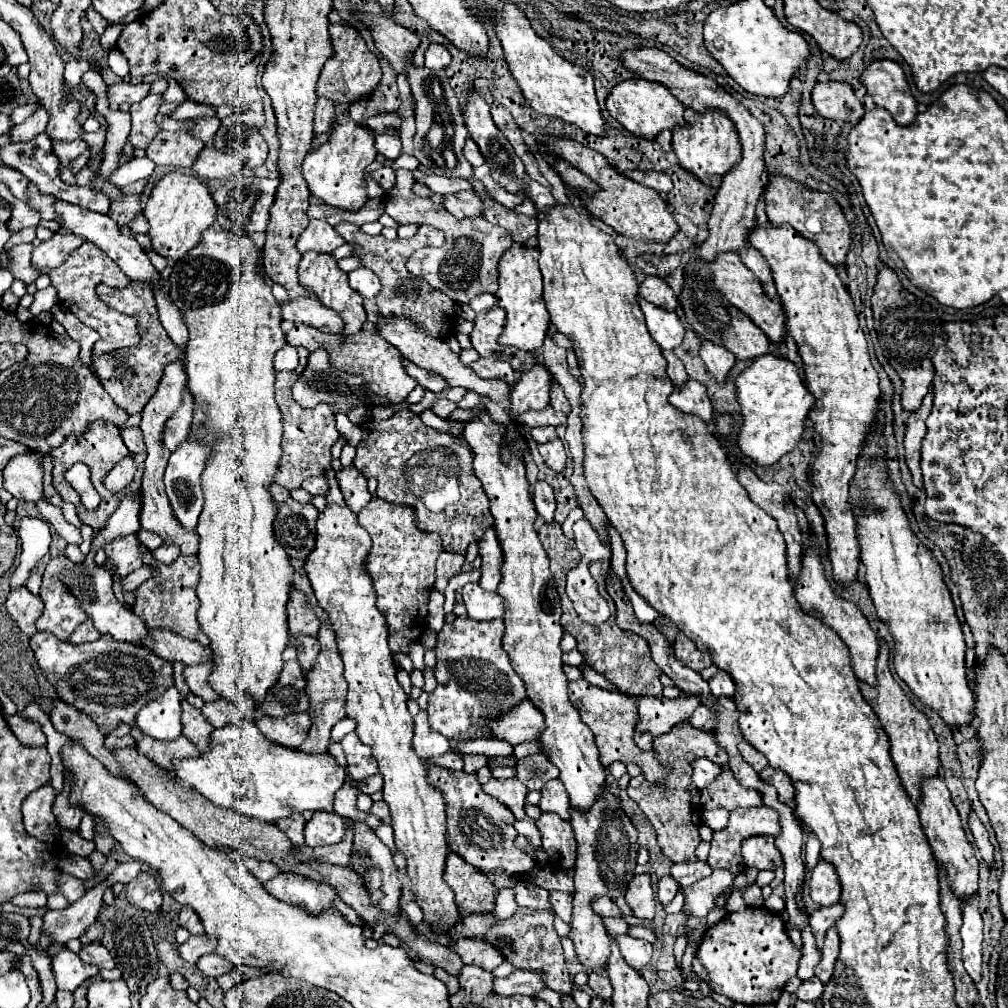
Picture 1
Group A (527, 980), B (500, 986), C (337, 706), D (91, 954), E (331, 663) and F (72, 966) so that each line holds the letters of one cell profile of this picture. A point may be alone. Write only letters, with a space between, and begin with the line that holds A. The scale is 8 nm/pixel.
A B
C E
D
F

